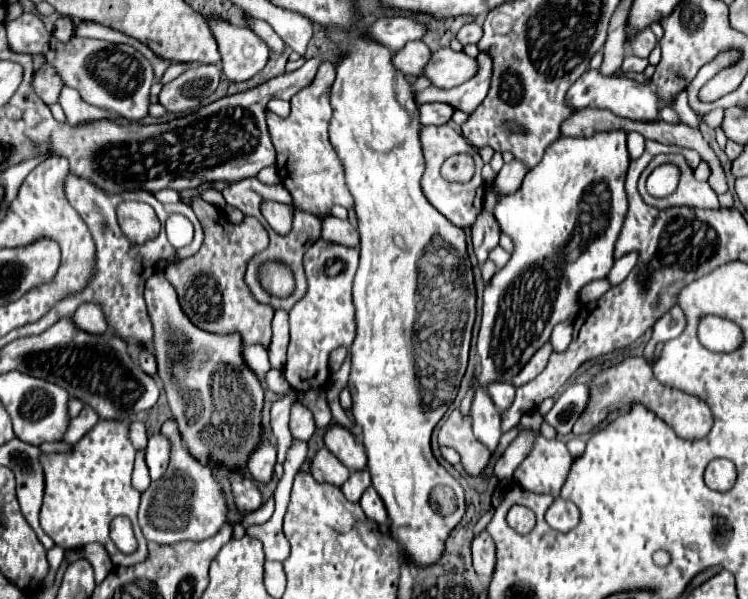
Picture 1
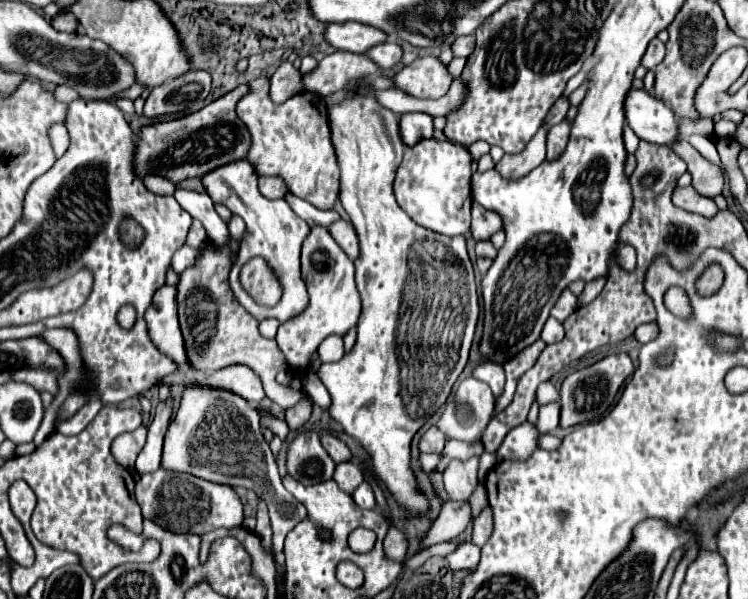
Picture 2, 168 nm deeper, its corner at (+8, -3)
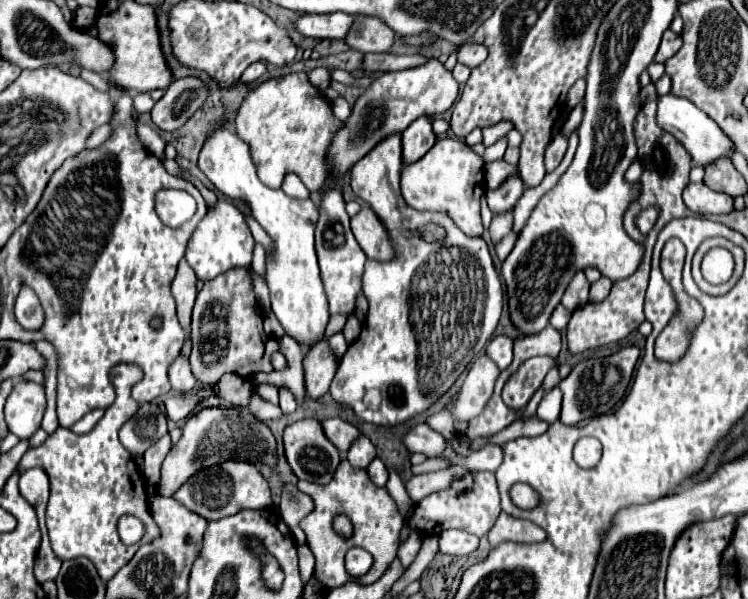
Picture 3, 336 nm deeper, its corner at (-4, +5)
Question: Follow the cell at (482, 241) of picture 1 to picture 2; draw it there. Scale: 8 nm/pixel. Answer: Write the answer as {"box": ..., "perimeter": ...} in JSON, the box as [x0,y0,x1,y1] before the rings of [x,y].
{"box":[472,204,502,240],"perimeter":[[[472,204],[472,236],[476,240],[490,240],[494,232],[502,228],[502,216],[498,212],[486,210],[480,204]]]}

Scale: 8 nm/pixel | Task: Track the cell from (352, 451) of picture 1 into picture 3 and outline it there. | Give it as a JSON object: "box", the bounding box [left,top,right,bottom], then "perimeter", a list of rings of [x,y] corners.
{"box":[322,418,360,456],"perimeter":[[[328,418],[322,422],[322,428],[328,440],[340,450],[342,456],[346,456],[350,444],[354,444],[354,440],[360,436],[360,430],[342,418]]]}

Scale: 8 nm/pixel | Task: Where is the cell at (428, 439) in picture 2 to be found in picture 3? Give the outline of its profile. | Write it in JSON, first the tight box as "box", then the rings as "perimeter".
{"box":[404,424,446,456],"perimeter":[[[418,424],[406,434],[404,444],[410,452],[422,452],[426,456],[436,456],[446,448],[446,438],[440,436],[440,432],[432,430],[428,424]]]}

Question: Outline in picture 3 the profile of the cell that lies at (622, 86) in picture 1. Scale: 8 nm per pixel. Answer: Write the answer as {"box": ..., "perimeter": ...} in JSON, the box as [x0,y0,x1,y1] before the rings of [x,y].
{"box":[656,94,732,166],"perimeter":[[[674,94],[658,96],[658,110],[656,110],[656,124],[664,128],[664,132],[672,134],[694,158],[694,164],[704,166],[720,156],[732,154],[732,140],[718,128],[714,120],[710,120],[700,108],[696,108],[688,98],[680,98]]]}

